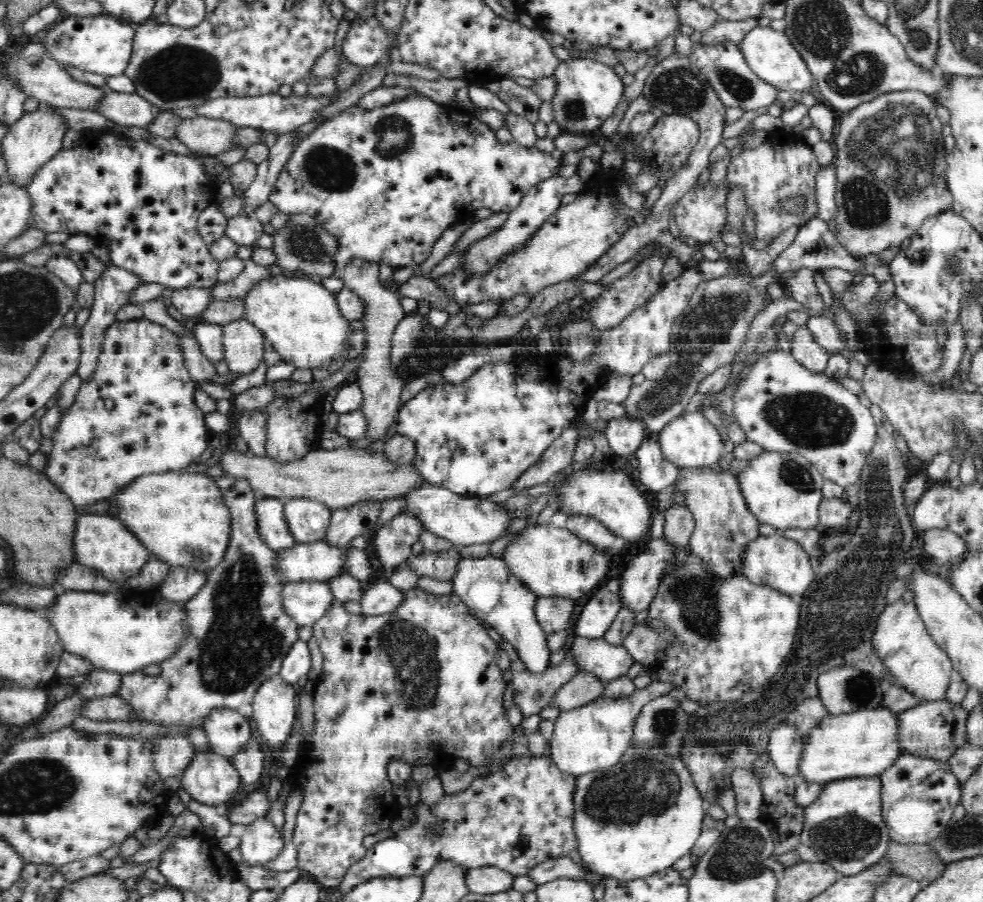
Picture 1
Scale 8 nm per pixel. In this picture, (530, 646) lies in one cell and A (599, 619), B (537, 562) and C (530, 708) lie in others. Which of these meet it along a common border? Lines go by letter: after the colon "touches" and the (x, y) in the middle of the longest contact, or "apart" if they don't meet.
A: apart
B: touches (518, 577)
C: touches (525, 665)

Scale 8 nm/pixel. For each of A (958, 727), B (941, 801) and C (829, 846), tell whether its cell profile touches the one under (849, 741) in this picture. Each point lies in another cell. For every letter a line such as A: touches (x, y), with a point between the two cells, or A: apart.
A: touches (899, 733)
B: touches (891, 766)
C: touches (851, 776)

